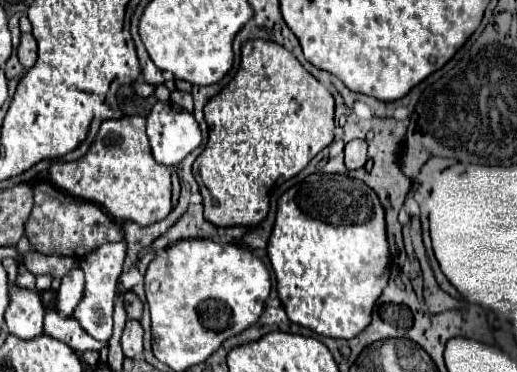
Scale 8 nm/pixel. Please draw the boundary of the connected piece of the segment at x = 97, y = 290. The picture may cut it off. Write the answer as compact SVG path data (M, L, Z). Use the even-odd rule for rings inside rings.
M120 241L102 245L100 249L92 251L80 261L80 269L86 273L86 291L80 305L74 311L74 317L80 321L84 331L98 341L108 341L112 337L112 305L116 295L116 283L123 270L124 257L126 257L126 241Z

